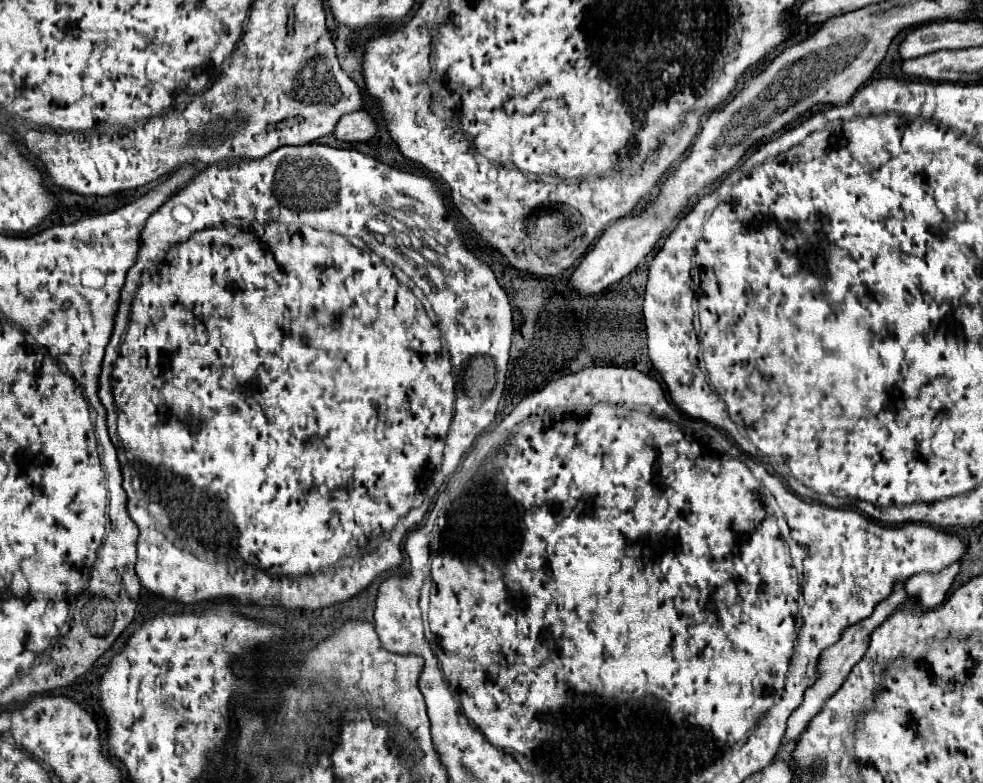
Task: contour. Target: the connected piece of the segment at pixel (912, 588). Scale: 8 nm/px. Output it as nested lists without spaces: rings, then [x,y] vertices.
[[[959,562],[947,566],[939,574],[915,574],[911,580],[905,582],[905,592],[909,598],[913,598],[921,608],[931,610],[943,604],[947,598],[947,592],[955,580],[955,574],[959,572]]]

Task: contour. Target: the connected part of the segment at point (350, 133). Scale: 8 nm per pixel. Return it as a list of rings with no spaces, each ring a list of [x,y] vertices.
[[[365,110],[347,114],[335,128],[335,138],[343,142],[367,142],[377,134],[377,122]]]

